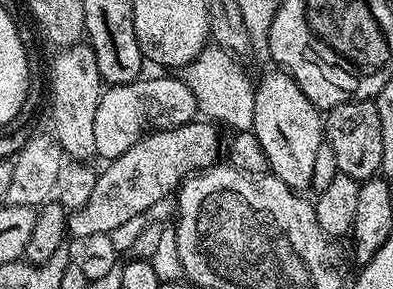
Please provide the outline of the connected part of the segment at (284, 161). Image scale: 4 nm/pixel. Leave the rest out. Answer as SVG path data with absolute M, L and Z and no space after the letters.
M284 71L273 72L277 73L269 73L262 81L258 80L253 90L255 119L251 131L259 139L259 144L267 154L269 173L278 177L283 183L287 183L289 189L305 191L312 186L315 175L315 155L323 143L323 113L313 106L311 99L307 99L307 95L303 95L303 91L295 83L291 74Z

